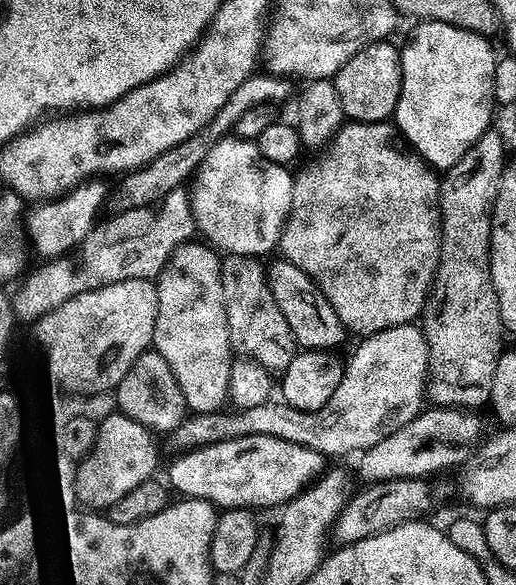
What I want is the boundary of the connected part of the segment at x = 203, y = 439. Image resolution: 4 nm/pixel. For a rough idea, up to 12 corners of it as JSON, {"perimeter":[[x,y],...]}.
{"perimeter":[[413,323],[360,340],[321,411],[284,401],[190,414],[177,449],[270,435],[364,453],[427,403]]}

